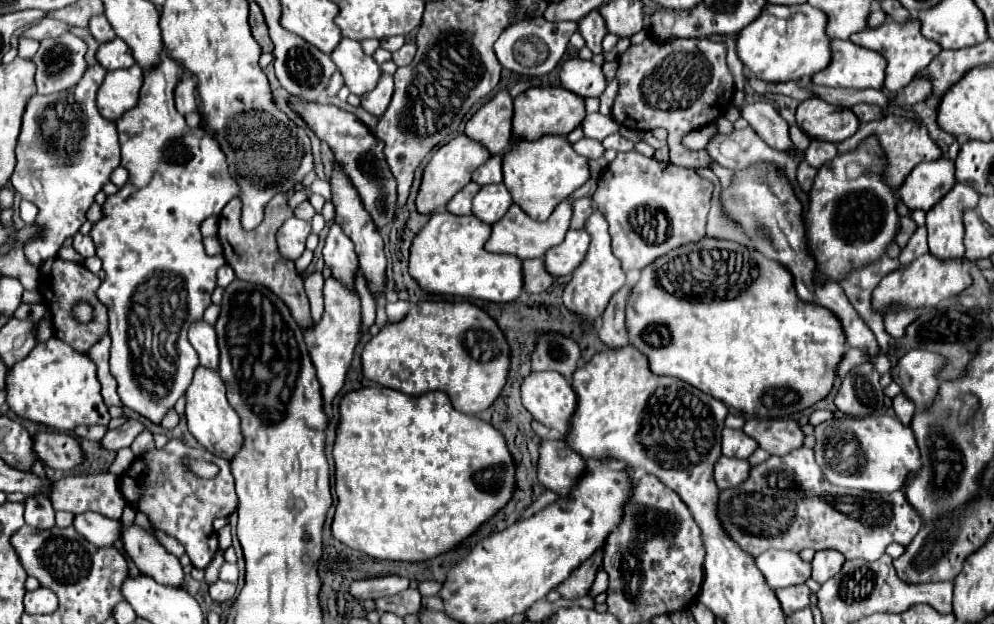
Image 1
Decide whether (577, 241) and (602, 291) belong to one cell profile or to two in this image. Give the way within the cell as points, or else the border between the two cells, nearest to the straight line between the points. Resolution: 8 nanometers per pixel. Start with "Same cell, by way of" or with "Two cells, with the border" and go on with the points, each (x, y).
Two cells, with the border (568, 278), (574, 272), (574, 269), (583, 263), (591, 243), (591, 237), (584, 228)

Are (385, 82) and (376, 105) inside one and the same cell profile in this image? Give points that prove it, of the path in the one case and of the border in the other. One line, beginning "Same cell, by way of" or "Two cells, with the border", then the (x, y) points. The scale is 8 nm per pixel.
Same cell, by way of (377, 94)

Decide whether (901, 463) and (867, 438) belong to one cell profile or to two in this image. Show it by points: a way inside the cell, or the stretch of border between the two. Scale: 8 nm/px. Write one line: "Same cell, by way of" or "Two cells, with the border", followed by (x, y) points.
Same cell, by way of (884, 450)

